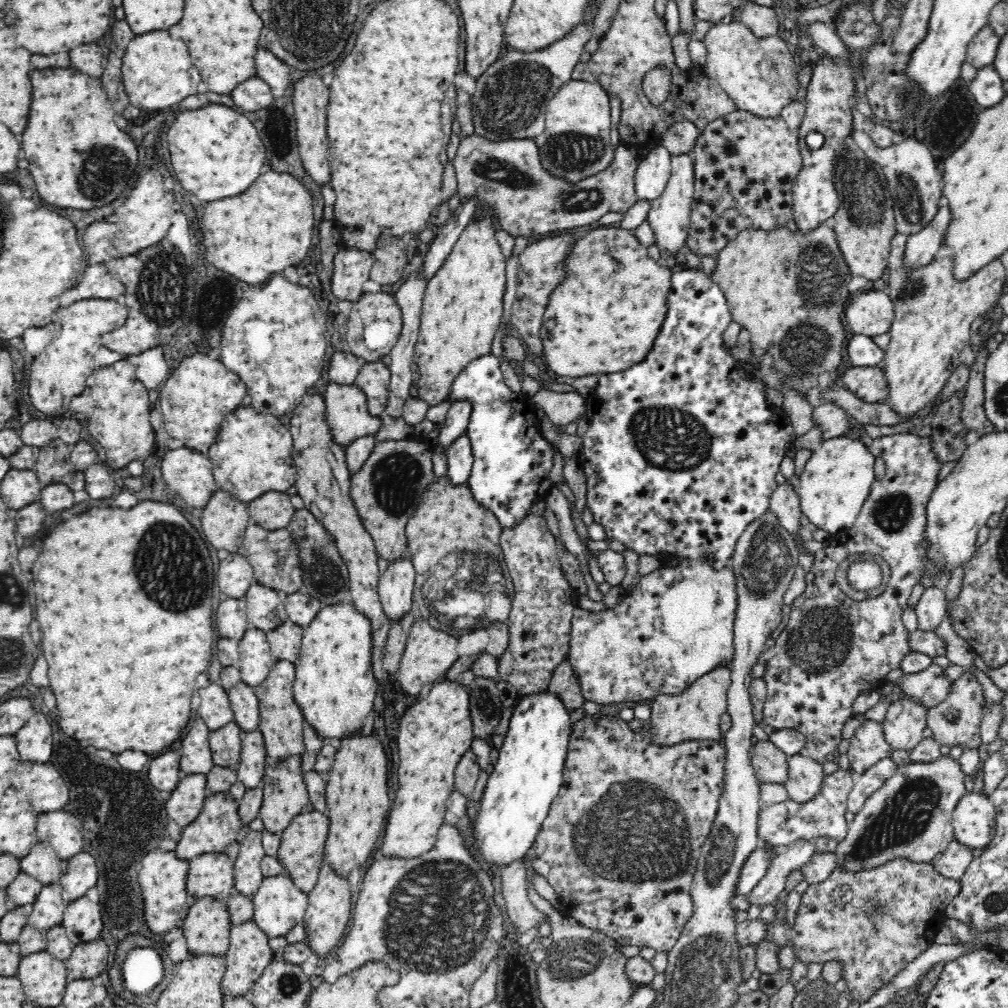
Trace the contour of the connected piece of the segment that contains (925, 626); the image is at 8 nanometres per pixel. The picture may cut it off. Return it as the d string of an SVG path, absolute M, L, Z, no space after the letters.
M928 587L915 605L918 630L934 632L948 614L947 596L938 587Z

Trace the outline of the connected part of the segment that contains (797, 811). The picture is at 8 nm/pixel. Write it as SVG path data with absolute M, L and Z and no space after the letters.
M838 769L836 772L824 776L820 784L820 794L816 798L800 804L792 799L784 800L780 804L763 804L758 810L758 836L760 844L778 853L796 840L810 840L820 836L830 836L842 842L847 835L849 823L844 814L848 811L847 798L853 789L855 775L851 771Z

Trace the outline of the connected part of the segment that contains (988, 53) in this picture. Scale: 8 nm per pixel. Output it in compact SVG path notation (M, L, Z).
M989 25L984 26L968 44L965 60L977 69L993 64L1000 40Z

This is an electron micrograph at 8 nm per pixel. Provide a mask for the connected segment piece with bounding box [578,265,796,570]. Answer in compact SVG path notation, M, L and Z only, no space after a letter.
M684 265L674 267L671 287L667 294L667 311L650 352L644 360L627 369L598 376L597 385L588 401L590 404L587 411L590 416L588 430L581 436L582 450L578 452L580 464L586 475L587 508L592 512L593 522L604 527L606 539L622 542L638 556L644 554L655 556L662 562L671 557L682 559L705 556L705 560L715 570L722 570L726 564L730 564L730 560L733 560L734 548L740 534L748 528L748 524L752 524L752 520L759 519L760 516L764 516L764 512L768 512L772 494L778 488L776 474L780 472L780 464L786 458L788 448L793 446L796 440L794 426L782 407L777 408L768 403L764 383L754 379L751 372L743 370L736 357L731 355L730 348L724 344L722 332L732 321L728 301L711 277Z

